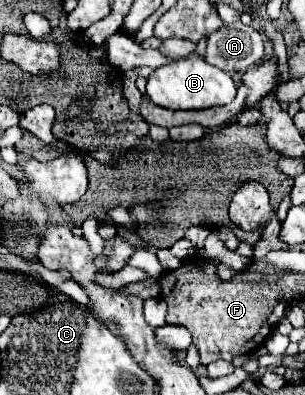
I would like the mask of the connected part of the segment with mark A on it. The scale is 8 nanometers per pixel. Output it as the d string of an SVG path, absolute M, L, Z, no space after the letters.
M230 23L208 35L204 57L228 73L246 73L264 59L264 37L250 25Z

